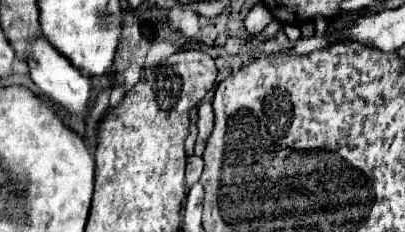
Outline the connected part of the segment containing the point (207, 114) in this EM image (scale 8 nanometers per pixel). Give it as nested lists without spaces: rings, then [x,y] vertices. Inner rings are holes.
[[[203,100],[203,104],[199,106],[199,136],[197,136],[194,155],[203,155],[207,144],[207,138],[209,138],[209,134],[213,132],[213,124],[215,124],[215,114],[213,114],[211,102]]]

